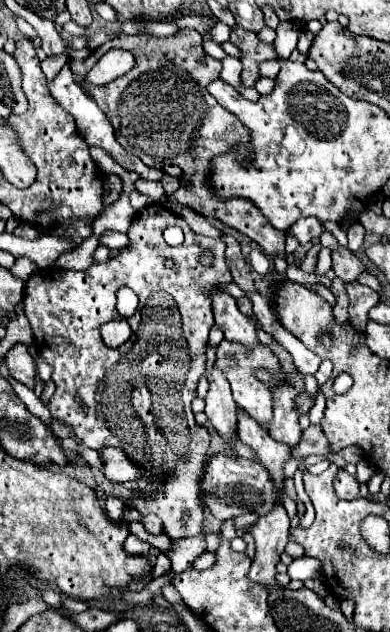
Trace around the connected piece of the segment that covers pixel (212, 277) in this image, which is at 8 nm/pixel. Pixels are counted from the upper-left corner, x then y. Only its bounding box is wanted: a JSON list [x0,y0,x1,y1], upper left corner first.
[24,203,232,539]

